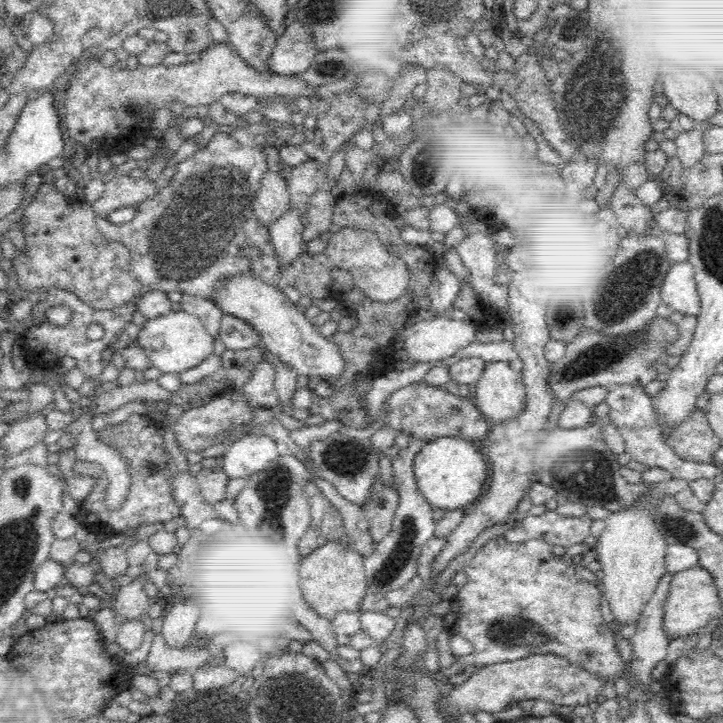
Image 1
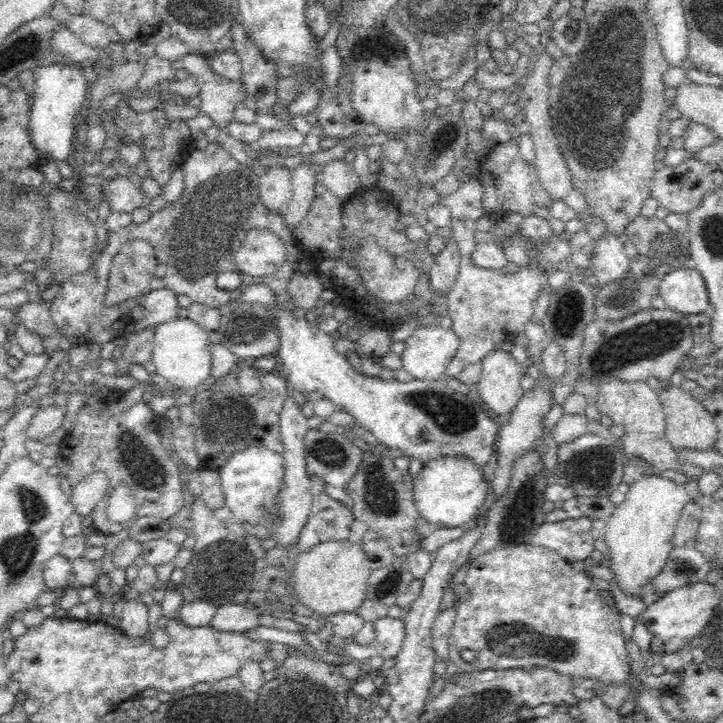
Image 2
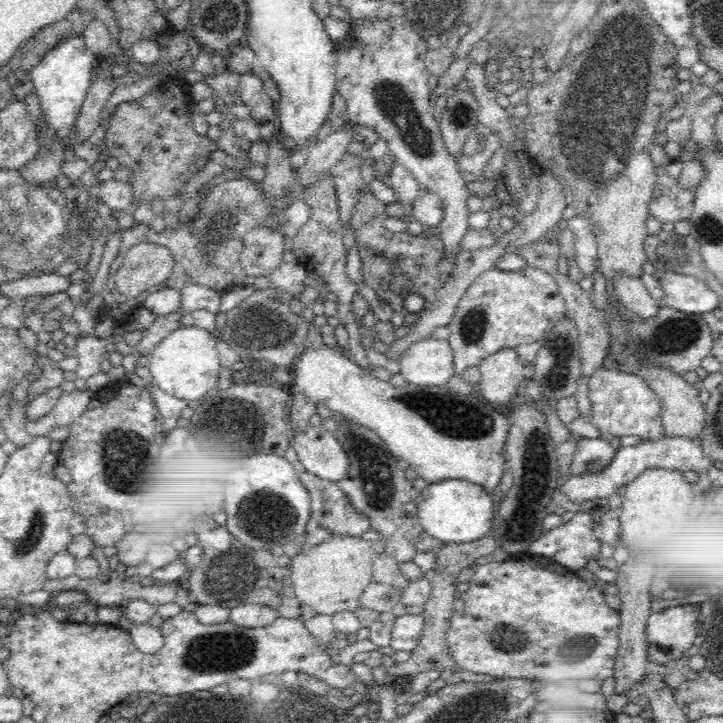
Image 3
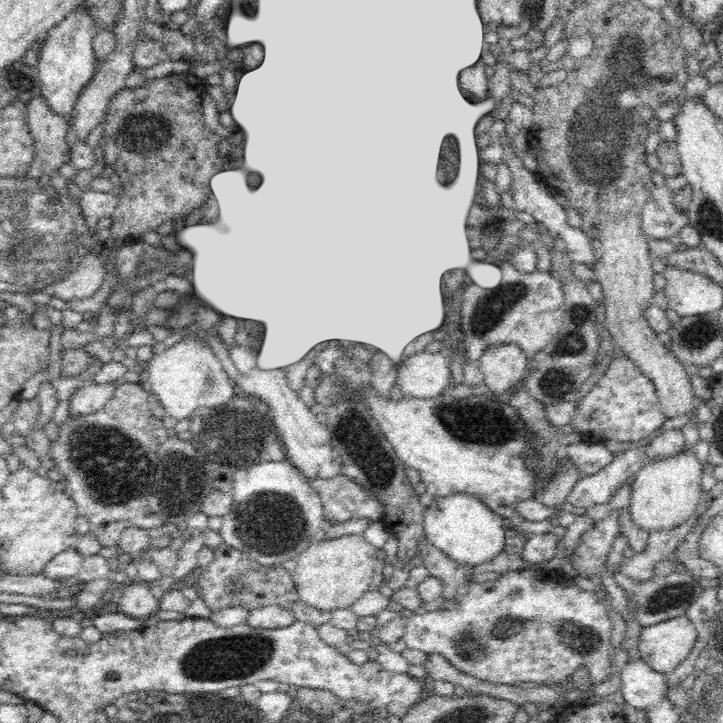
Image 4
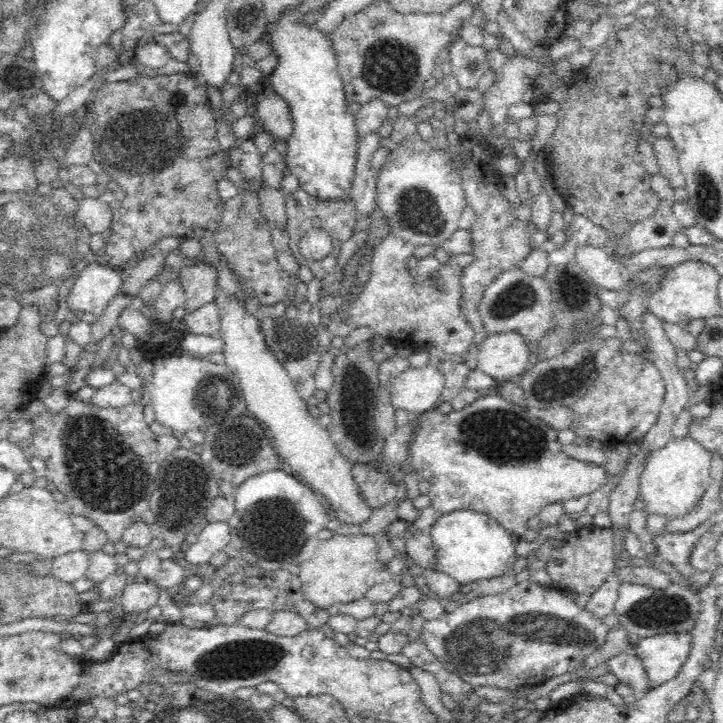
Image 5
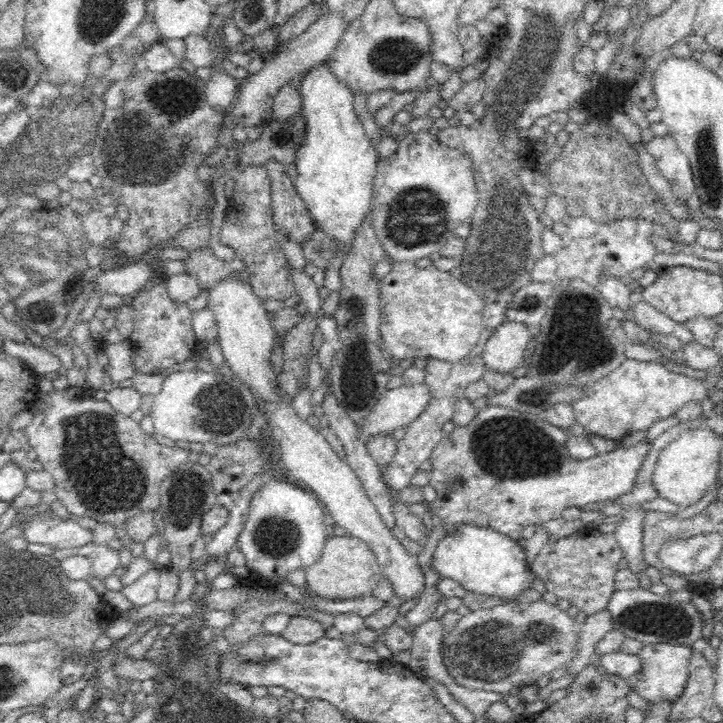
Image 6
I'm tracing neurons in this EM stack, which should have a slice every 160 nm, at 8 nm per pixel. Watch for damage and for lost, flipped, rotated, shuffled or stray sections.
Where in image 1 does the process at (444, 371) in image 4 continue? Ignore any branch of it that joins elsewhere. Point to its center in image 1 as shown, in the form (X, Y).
(434, 343)

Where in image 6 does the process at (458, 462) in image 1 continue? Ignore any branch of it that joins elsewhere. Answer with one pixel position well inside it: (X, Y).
(486, 563)

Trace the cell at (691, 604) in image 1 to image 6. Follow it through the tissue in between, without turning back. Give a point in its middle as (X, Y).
(665, 669)

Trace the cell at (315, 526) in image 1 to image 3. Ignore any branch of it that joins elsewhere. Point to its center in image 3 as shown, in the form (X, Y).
(331, 506)

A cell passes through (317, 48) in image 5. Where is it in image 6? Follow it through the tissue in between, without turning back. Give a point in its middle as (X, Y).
(337, 166)

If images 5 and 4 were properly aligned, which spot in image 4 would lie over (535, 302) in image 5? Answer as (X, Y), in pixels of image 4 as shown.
(535, 302)

